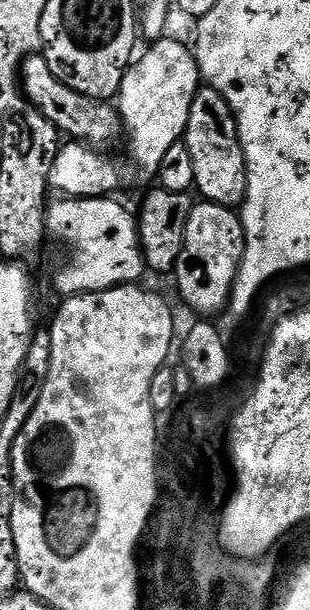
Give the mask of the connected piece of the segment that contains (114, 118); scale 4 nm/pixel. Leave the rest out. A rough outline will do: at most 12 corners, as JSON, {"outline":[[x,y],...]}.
{"outline":[[42,53],[21,85],[59,129],[99,148],[121,134],[118,109],[53,76]]}

